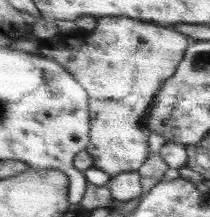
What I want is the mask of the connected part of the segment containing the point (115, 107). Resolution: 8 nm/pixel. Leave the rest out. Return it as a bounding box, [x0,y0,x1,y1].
[33,16,192,201]

